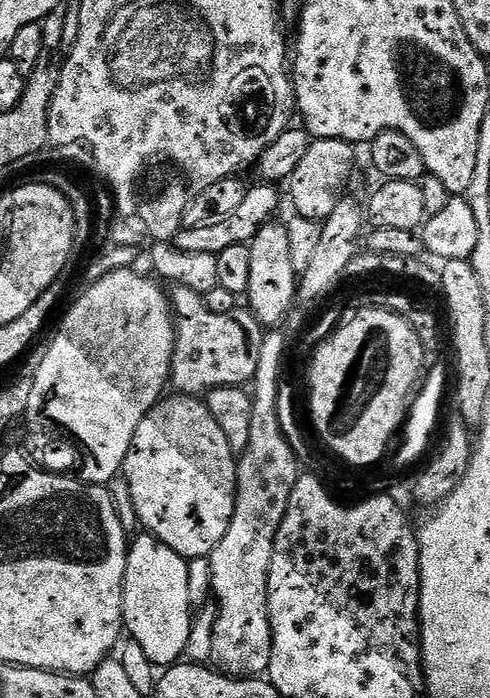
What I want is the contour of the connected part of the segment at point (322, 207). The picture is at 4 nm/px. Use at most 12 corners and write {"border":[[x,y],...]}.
{"border":[[312,140],[288,179],[299,216],[323,222],[345,197],[355,145]]}

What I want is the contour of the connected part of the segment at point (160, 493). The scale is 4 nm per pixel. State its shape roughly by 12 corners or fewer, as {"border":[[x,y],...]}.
{"border":[[203,399],[142,418],[122,480],[149,536],[211,557],[238,460]]}

